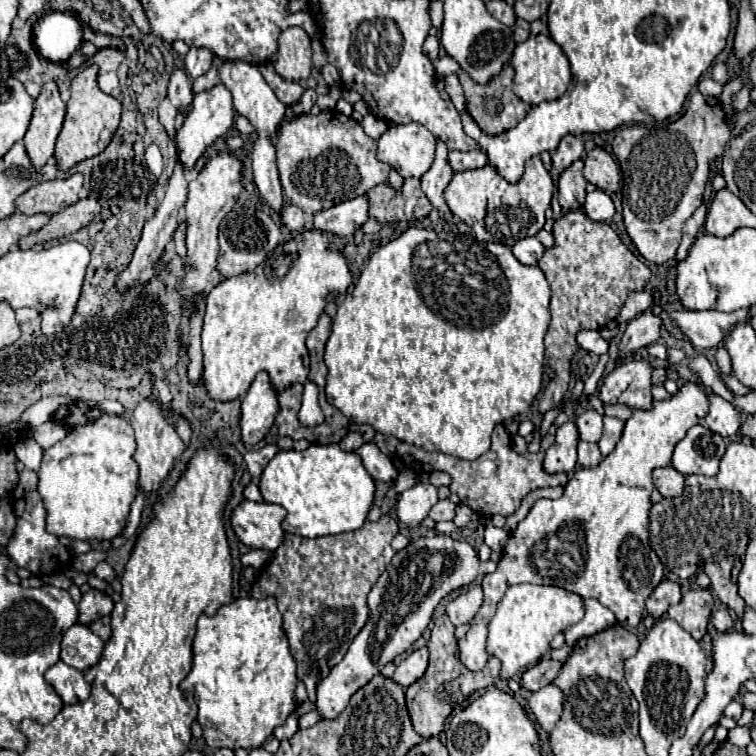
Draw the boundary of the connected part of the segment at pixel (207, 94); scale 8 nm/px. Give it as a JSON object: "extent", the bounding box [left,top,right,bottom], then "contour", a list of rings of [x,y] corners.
{"extent":[175,83,235,167],"contour":[[[219,83],[215,85],[213,89],[209,91],[203,91],[203,93],[197,93],[195,99],[193,99],[193,109],[191,113],[185,115],[185,123],[181,127],[181,131],[175,133],[175,147],[177,147],[177,157],[179,161],[185,165],[185,167],[195,167],[195,161],[205,153],[205,149],[217,139],[217,137],[225,137],[227,131],[231,129],[233,125],[233,117],[235,117],[235,109],[233,109],[233,103],[231,103],[231,95],[229,95],[229,89]]]}

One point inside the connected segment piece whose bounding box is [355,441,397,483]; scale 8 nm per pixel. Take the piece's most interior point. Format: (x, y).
(379, 466)

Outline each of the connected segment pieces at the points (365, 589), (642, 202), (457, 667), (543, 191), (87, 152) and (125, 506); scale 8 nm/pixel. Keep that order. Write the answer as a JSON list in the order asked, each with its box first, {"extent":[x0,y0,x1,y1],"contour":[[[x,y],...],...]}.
[{"extent":[251,515,397,715],"contour":[[[381,515],[381,519],[375,523],[365,521],[365,525],[357,531],[329,535],[329,537],[307,539],[307,537],[285,533],[283,543],[273,551],[271,561],[257,575],[251,589],[251,597],[260,600],[273,595],[277,599],[277,607],[283,617],[283,631],[289,639],[291,655],[297,663],[297,679],[303,681],[307,687],[309,699],[297,709],[299,715],[305,715],[315,709],[315,689],[317,689],[317,683],[325,679],[325,675],[329,675],[329,669],[331,669],[329,661],[339,663],[345,657],[345,651],[349,649],[357,633],[367,623],[369,619],[367,593],[371,591],[377,577],[385,571],[391,557],[395,555],[395,551],[391,549],[391,539],[395,535],[397,535],[397,521],[389,515]]]},{"extent":[613,91,731,263],"contour":[[[693,91],[685,115],[681,115],[677,121],[665,125],[665,127],[653,127],[645,129],[639,125],[623,127],[613,139],[613,153],[621,165],[623,177],[625,177],[625,189],[623,189],[623,219],[629,237],[637,245],[639,253],[651,261],[651,263],[665,263],[669,259],[675,259],[675,251],[681,243],[683,225],[685,221],[697,211],[697,207],[703,203],[703,191],[709,175],[709,165],[713,159],[721,157],[727,141],[731,139],[731,129],[725,121],[723,107],[717,97],[705,97],[699,91]]]},{"extent":[405,615,501,739],"contour":[[[447,615],[433,621],[431,639],[429,639],[427,647],[429,647],[429,653],[431,653],[429,667],[427,667],[425,675],[419,681],[415,681],[405,693],[407,695],[407,709],[409,709],[409,715],[411,715],[411,721],[413,721],[413,729],[423,739],[439,735],[443,731],[443,725],[445,725],[447,717],[451,715],[453,707],[467,701],[471,697],[471,693],[475,693],[477,689],[485,689],[485,687],[493,685],[495,679],[499,677],[499,669],[501,669],[501,661],[497,657],[491,657],[489,663],[485,665],[485,669],[479,671],[479,673],[473,673],[467,667],[463,667],[461,661],[459,661],[455,627],[451,625]]]},{"extent":[445,155,555,247],"contour":[[[535,155],[525,163],[525,173],[515,185],[507,183],[491,165],[455,173],[445,189],[445,201],[453,217],[469,225],[479,241],[513,247],[519,239],[535,235],[545,225],[545,211],[551,205],[553,189],[555,185],[549,171],[543,167],[541,157]]]},{"extent":[55,65,121,171],"contour":[[[89,65],[71,81],[67,115],[55,145],[57,167],[61,171],[67,171],[85,159],[99,155],[111,143],[111,137],[119,125],[119,117],[121,117],[121,103],[97,87],[97,65]]]},{"extent":[37,413,139,541],"contour":[[[111,413],[75,427],[63,441],[47,449],[37,471],[37,489],[47,509],[47,531],[79,541],[111,541],[117,537],[137,495],[139,467],[133,461],[133,453],[135,435],[131,423]]]}]

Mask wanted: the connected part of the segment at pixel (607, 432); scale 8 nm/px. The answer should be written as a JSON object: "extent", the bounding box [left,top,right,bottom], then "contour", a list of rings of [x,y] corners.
{"extent":[599,417,625,457],"contour":[[[603,417],[603,423],[605,423],[605,429],[603,429],[603,437],[599,441],[599,449],[601,449],[601,455],[607,457],[615,449],[617,441],[621,439],[625,423],[615,417]]]}

